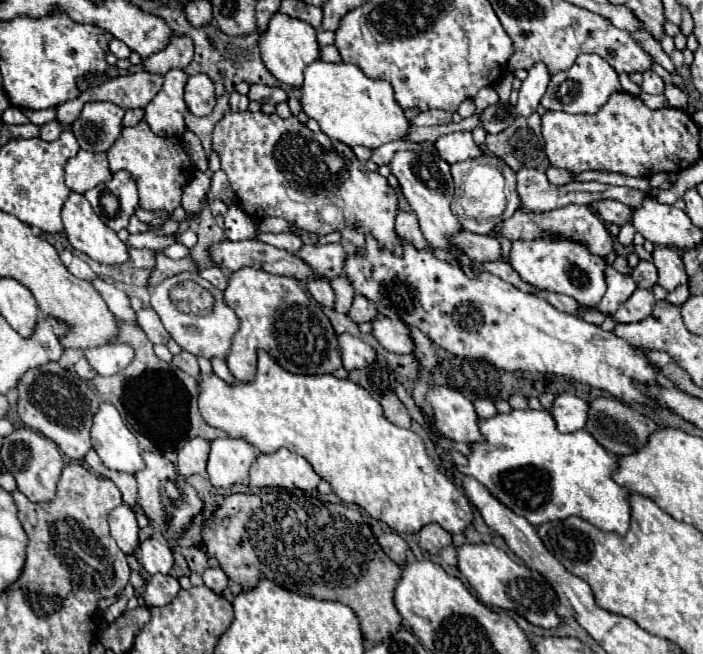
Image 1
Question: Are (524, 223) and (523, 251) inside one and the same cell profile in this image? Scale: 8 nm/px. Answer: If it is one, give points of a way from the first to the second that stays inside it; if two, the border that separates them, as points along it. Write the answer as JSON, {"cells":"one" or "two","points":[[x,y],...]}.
{"cells":"two","points":[[512,242],[531,241],[531,239],[537,238],[539,235],[561,235],[561,237],[585,243],[592,254],[601,256],[603,259]]}

